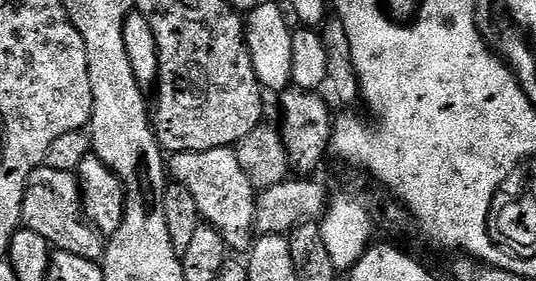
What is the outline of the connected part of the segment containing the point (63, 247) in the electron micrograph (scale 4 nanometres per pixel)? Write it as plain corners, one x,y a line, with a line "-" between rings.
37,168
30,181
22,203
22,224
27,229
40,234
47,240
51,249
68,254
80,254
80,258
101,261
106,255
107,237
87,219
82,206
82,190
75,173

